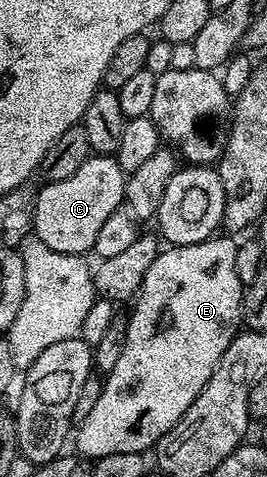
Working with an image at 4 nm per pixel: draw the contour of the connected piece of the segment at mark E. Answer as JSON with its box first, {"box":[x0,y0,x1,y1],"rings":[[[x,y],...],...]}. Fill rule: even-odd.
{"box":[75,235,246,459],"rings":[[[213,235],[202,243],[161,248],[154,263],[150,263],[150,271],[146,271],[146,279],[142,279],[140,292],[131,306],[132,317],[127,318],[128,334],[122,356],[114,371],[103,378],[98,403],[94,403],[90,415],[75,426],[75,452],[81,458],[95,459],[151,450],[156,441],[173,429],[182,415],[186,415],[190,403],[198,399],[202,387],[206,387],[210,375],[214,375],[222,355],[226,355],[226,347],[230,347],[236,334],[241,332],[246,287],[239,281],[234,268],[237,242],[231,236],[220,236]]]}

